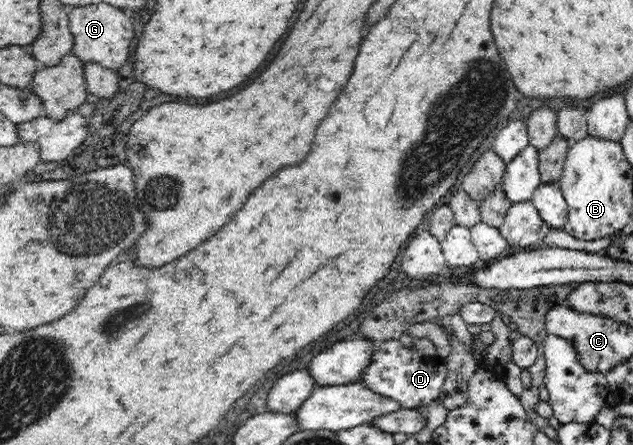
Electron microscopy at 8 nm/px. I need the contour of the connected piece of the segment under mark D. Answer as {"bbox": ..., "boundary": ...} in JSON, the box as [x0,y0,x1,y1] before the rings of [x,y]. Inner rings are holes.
{"bbox":[358,341,447,408],"boundary":[[[373,341],[374,355],[358,382],[372,388],[380,395],[400,402],[402,408],[417,408],[439,399],[447,371],[444,358],[420,354],[416,348],[404,347],[400,341]]]}

